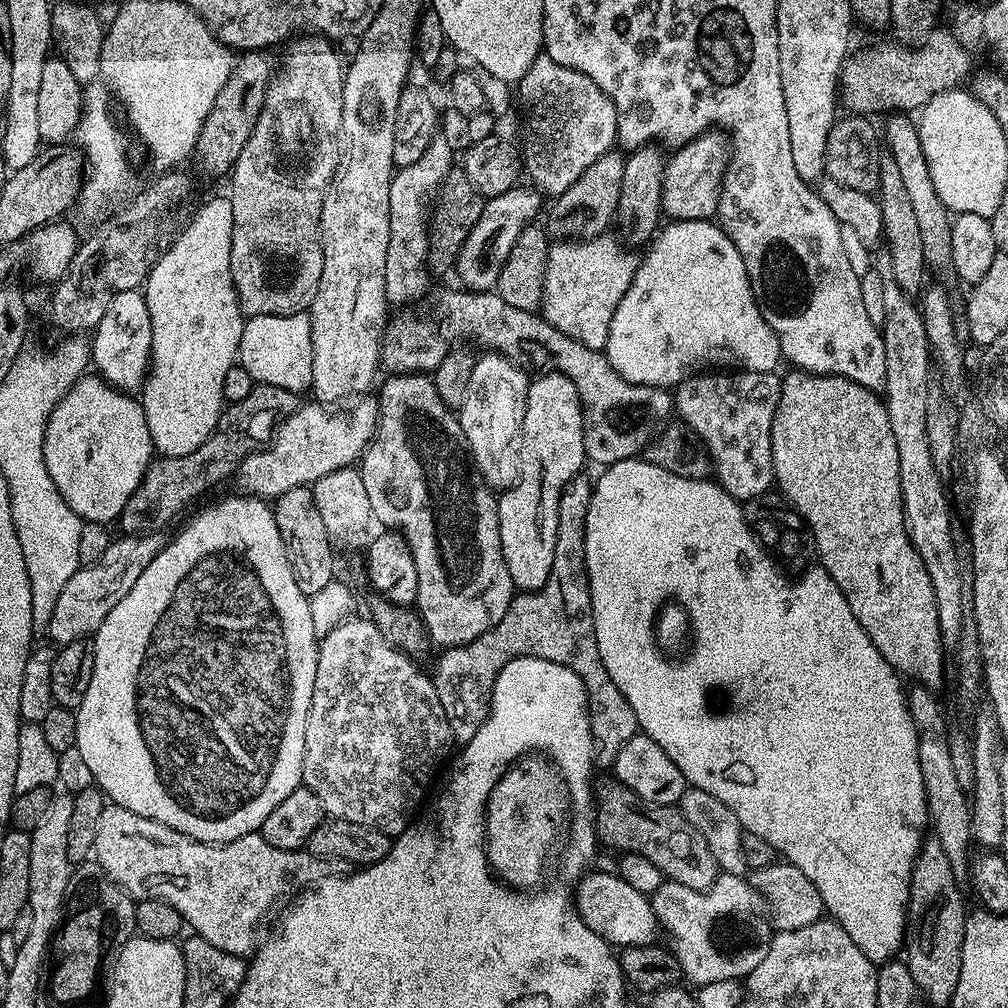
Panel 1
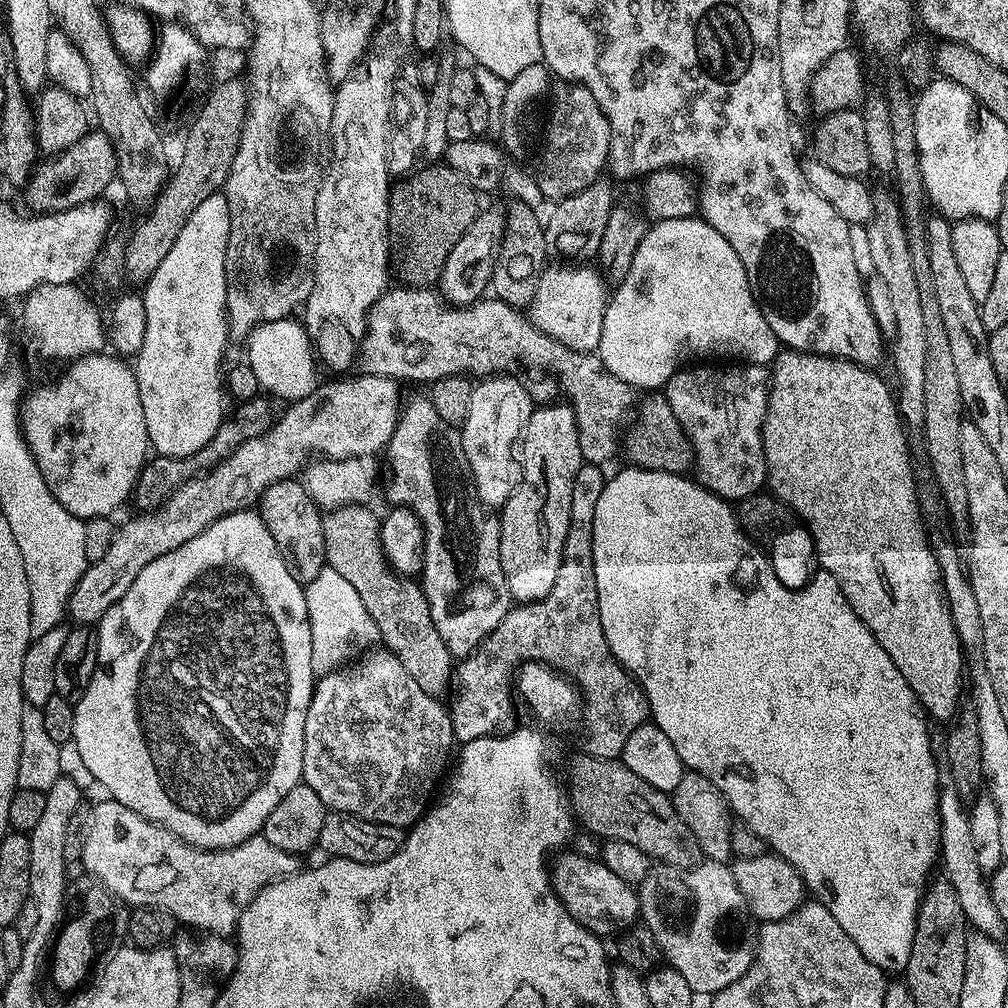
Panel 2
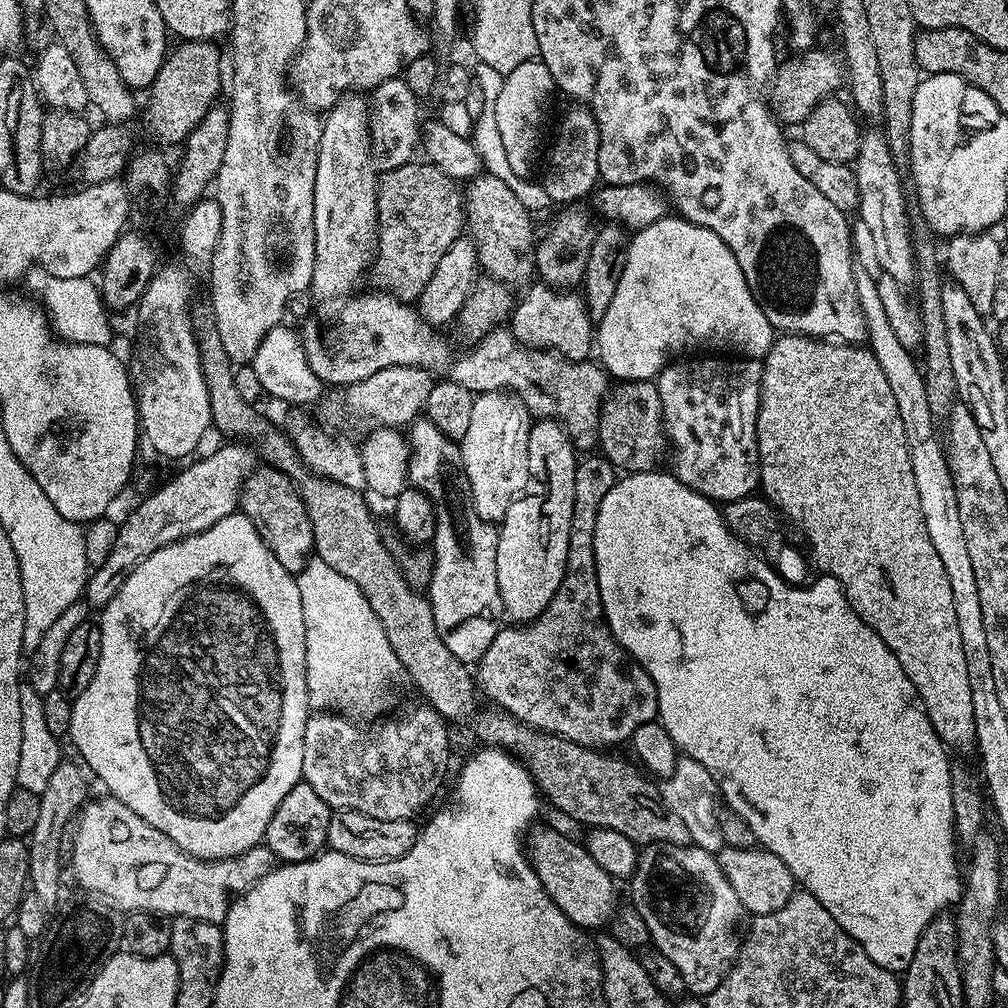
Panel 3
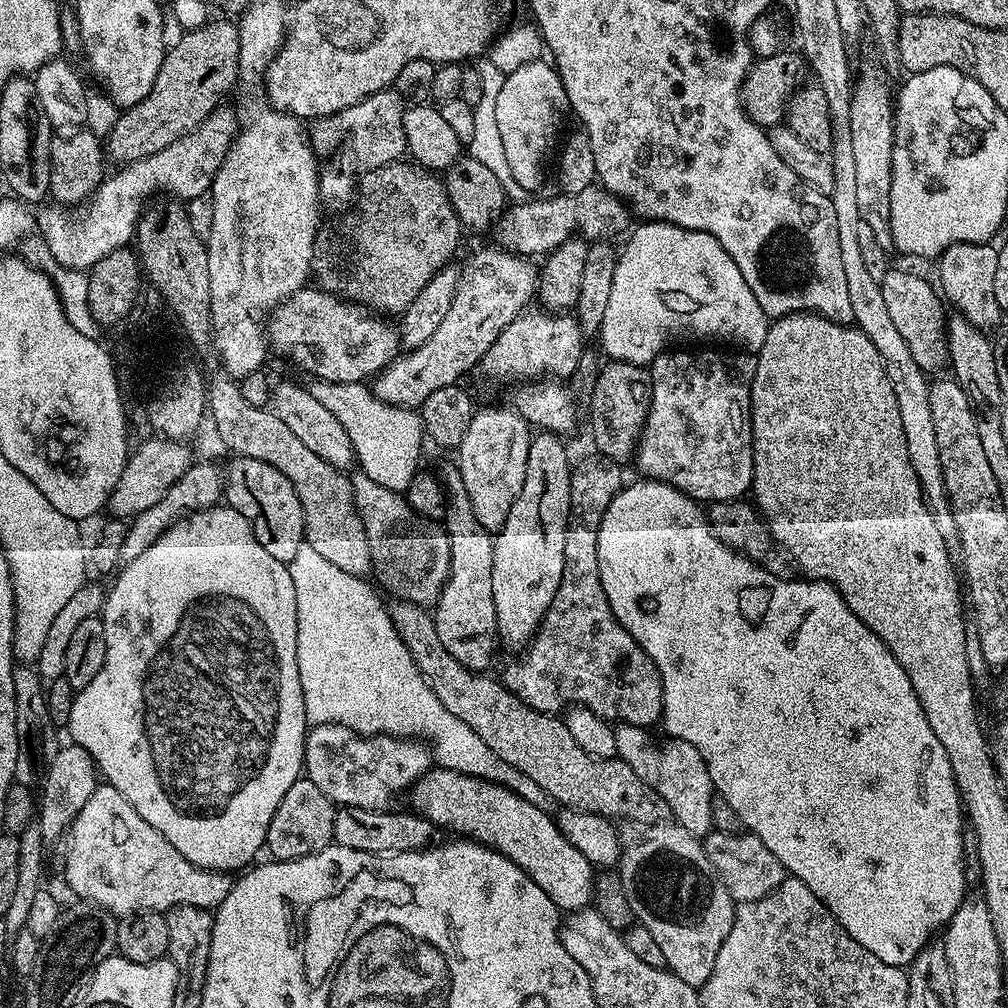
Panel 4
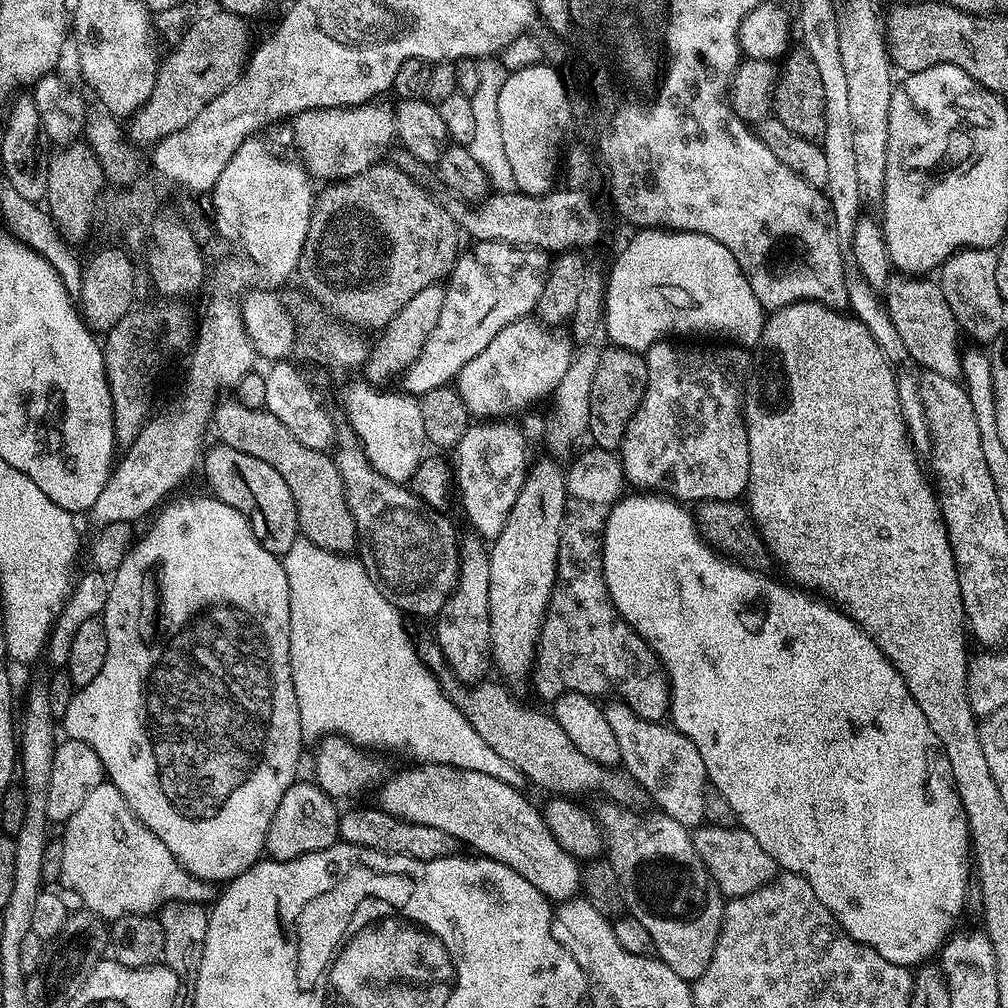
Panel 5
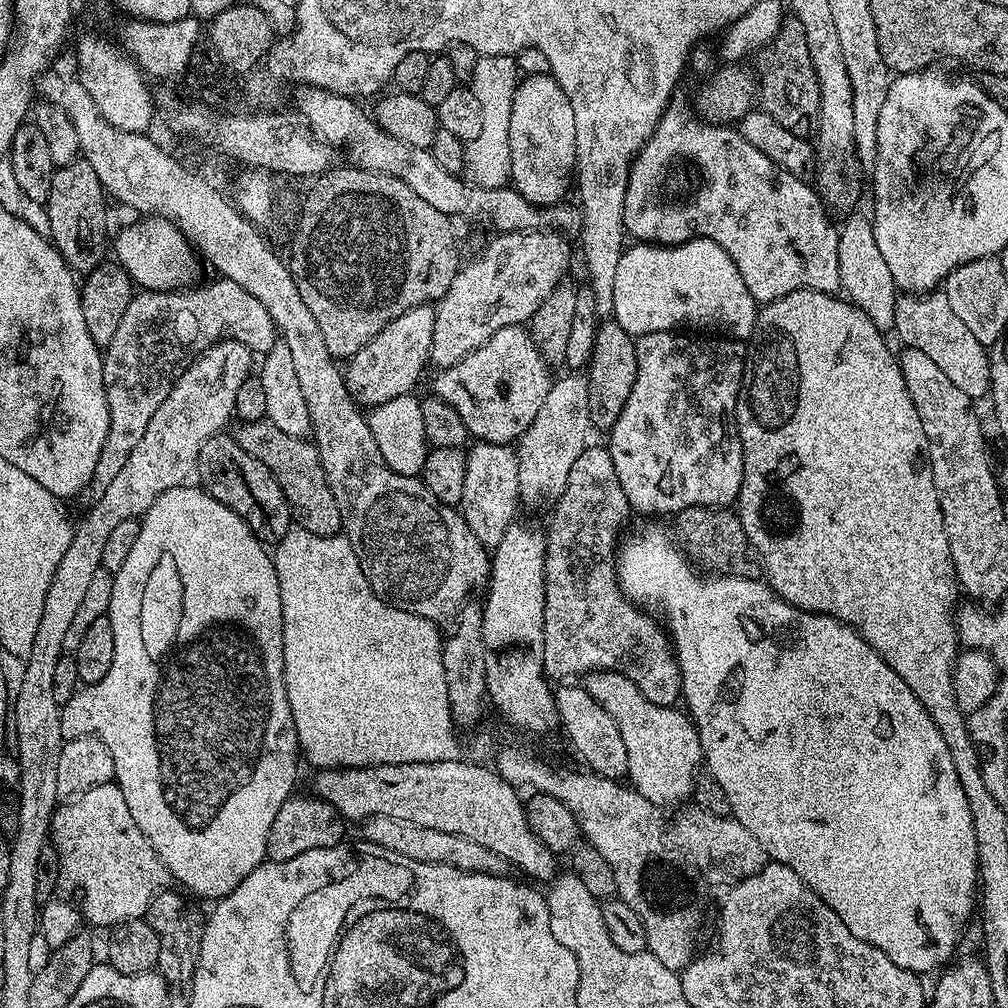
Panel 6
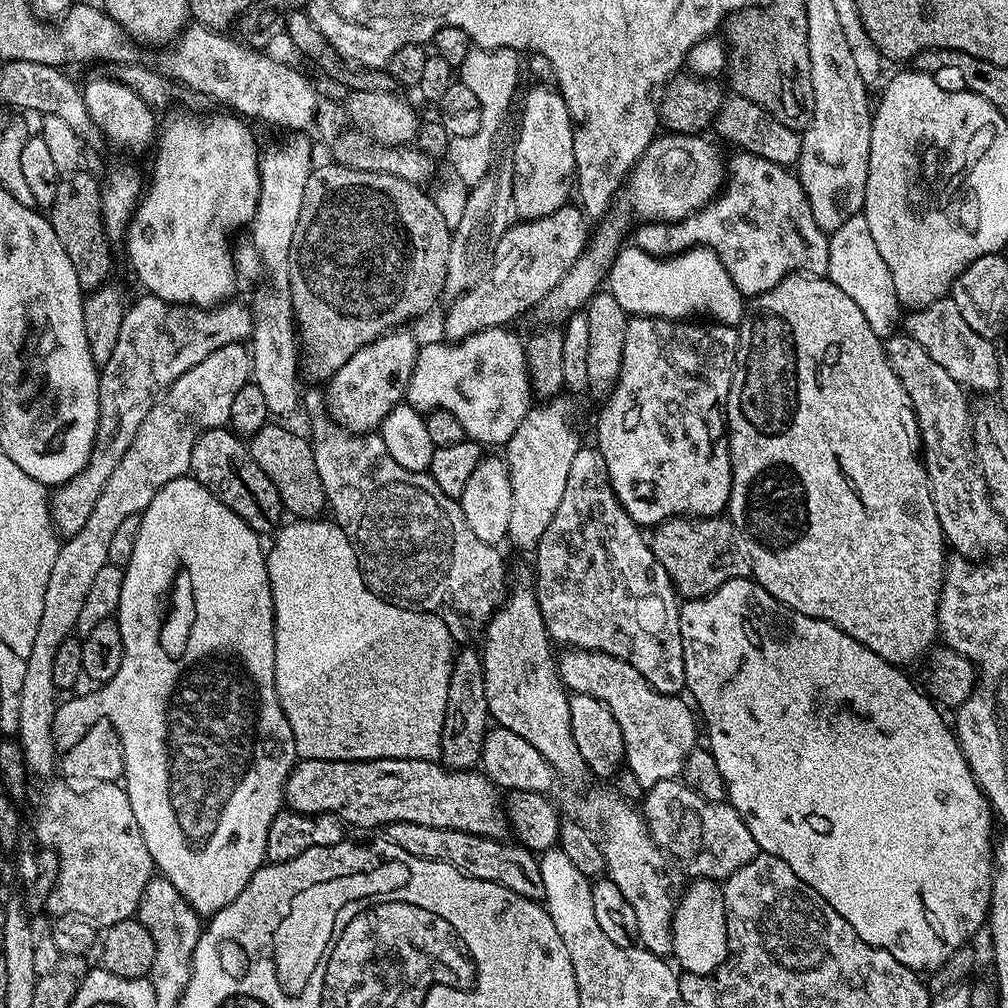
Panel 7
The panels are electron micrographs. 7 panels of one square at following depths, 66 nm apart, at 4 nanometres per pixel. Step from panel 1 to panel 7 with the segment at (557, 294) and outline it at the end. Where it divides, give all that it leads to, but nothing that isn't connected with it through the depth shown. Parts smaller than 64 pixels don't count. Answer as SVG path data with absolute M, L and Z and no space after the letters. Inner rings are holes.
M511 327L484 328L467 336L459 342L428 344L419 349L414 362L412 377L406 391L406 403L421 414L427 414L436 408L450 410L458 422L462 422L465 437L481 446L487 444L507 445L509 438L518 430L522 418L526 418L528 409L533 407L534 393L528 377L524 340L512 333Z

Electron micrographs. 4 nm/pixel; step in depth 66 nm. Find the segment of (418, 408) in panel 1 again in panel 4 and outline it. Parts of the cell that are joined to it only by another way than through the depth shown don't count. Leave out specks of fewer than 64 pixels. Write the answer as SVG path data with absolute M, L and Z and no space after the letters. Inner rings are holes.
M455 463L445 466L444 476L442 475L442 483L446 497L446 503L442 509L442 527L450 538L450 570L448 571L448 580L444 584L444 589L440 595L440 601L434 605L434 619L436 621L436 629L438 630L438 639L442 641L442 646L446 646L446 650L450 654L454 654L454 658L460 662L462 666L468 668L471 672L480 674L487 669L484 667L492 660L492 647L497 647L498 644L496 615L494 614L494 536L493 533L484 530L482 522L478 522L478 518L474 518L474 508L470 506L470 496L466 494L466 482L462 482L462 474Z

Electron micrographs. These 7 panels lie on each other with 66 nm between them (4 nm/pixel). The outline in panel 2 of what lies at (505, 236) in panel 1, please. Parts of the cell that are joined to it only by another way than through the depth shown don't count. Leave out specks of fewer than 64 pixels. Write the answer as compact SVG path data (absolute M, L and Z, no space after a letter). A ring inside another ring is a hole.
M488 208L477 211L472 225L465 230L462 238L454 242L454 250L446 258L438 274L438 291L447 303L453 306L467 306L481 299L489 291L492 271L504 239L505 209Z

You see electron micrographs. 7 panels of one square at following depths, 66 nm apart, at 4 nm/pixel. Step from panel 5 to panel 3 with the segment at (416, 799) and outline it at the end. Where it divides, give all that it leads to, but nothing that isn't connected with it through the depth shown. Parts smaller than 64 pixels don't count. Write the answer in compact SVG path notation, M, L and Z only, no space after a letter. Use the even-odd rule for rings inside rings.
M541 826L534 832L527 837L526 855L546 894L550 894L554 906L558 906L558 910L562 910L562 914L566 914L566 918L570 918L570 922L581 930L600 928L603 924L605 927L618 907L617 881L613 880L610 874L606 874L606 870L602 870L602 866L598 866L594 858L590 858L583 843L562 838L558 830L547 826Z

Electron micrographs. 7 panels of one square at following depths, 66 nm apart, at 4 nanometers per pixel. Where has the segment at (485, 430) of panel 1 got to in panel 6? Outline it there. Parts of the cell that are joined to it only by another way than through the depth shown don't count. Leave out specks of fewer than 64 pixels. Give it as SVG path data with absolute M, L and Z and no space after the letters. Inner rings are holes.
M476 442L467 449L466 482L462 485L462 498L458 511L466 526L478 538L478 542L494 550L517 519L516 507L521 507L518 490L518 458L515 447L494 442Z

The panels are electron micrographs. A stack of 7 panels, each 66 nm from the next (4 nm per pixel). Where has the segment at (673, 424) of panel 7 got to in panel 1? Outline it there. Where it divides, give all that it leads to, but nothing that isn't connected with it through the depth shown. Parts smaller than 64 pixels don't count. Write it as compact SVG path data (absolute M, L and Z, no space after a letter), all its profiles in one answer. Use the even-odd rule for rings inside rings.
M708 370L689 376L674 392L679 419L695 430L712 455L715 483L741 502L765 495L774 484L772 427L781 381L776 375L775 371Z

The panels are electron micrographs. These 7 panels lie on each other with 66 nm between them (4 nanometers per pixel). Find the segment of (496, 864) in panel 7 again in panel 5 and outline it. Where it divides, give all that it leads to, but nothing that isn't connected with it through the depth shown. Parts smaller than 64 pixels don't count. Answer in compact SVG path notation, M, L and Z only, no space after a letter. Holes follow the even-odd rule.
M379 806L345 811L340 818L340 840L346 844L366 846L370 850L388 852L391 856L409 856L415 860L446 858L453 855L458 848L458 841L446 834L446 830L438 830L438 826L422 826L399 820L394 814L385 812Z

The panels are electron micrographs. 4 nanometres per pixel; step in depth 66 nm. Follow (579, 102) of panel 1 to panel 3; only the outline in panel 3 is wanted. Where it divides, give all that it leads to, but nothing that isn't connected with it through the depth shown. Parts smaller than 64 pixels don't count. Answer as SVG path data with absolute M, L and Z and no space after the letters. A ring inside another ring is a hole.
M587 106L572 107L576 108L570 109L560 120L560 129L556 132L552 153L548 156L548 169L545 170L544 177L542 177L546 193L549 194L553 205L556 206L572 206L583 201L580 199L584 195L587 197L597 187L600 180L600 171L598 170L600 131L598 130L598 122L594 118L591 108Z

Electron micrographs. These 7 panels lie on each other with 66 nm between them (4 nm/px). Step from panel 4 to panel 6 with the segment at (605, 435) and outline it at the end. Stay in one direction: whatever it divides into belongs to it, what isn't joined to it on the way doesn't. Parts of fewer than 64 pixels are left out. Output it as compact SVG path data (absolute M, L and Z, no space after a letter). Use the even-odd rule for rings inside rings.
M608 318L596 330L594 350L586 365L588 378L588 422L593 429L611 430L614 422L618 422L618 414L622 414L622 406L626 406L626 398L630 398L630 390L634 390L634 382L638 374L636 358L636 340L618 322Z

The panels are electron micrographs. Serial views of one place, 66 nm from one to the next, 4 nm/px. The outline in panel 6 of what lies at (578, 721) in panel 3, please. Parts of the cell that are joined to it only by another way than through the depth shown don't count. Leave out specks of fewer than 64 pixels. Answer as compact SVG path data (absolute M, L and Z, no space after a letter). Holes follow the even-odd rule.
M586 446L582 450L582 454L578 454L578 458L570 470L570 478L566 478L566 490L562 490L560 499L555 501L553 508L556 509L552 512L552 521L549 522L548 528L546 527L544 537L544 674L549 681L564 682L569 679L567 676L580 678L589 672L621 672L626 678L630 678L630 682L634 682L634 686L638 686L638 690L642 690L642 694L650 702L672 706L682 696L682 674L676 661L676 649L672 646L669 633L661 625L660 629L655 624L657 621L649 613L637 608L625 596L616 580L616 553L622 540L622 533L625 531L625 529L623 530L624 523L627 522L628 516L630 517L630 509L626 494L622 490L622 482L618 482L618 474L614 474L614 460L610 458L607 447L592 447Z

